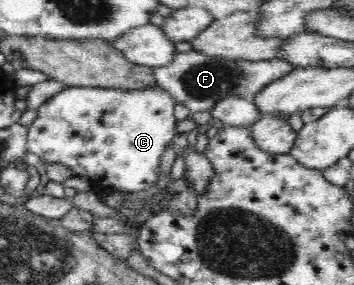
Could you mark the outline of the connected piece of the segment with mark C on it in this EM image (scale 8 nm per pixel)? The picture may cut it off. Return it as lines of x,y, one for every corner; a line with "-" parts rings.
159,86
142,90
66,87
37,109
38,118
29,127
27,151
47,164
64,164
74,175
87,176
92,191
111,193
114,199
130,192
150,189
159,180
160,157
178,135
178,122
174,117
176,104
172,95

